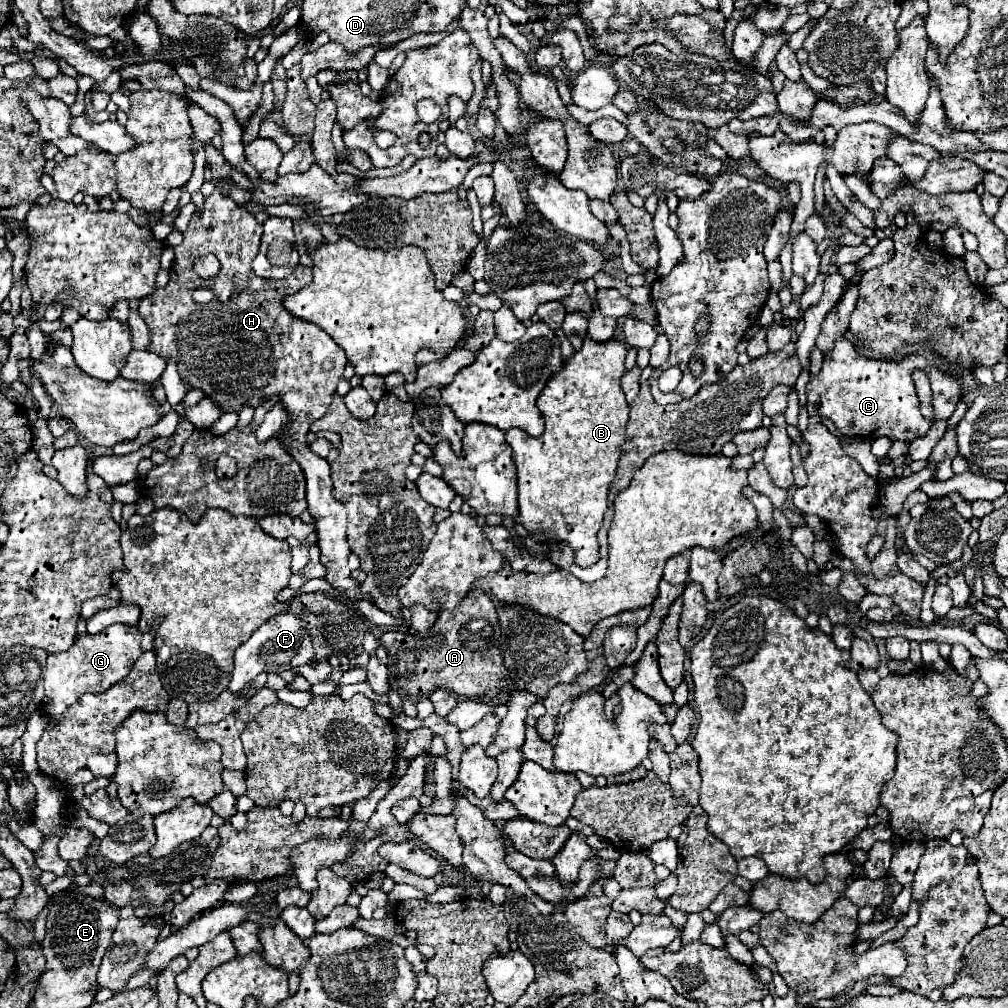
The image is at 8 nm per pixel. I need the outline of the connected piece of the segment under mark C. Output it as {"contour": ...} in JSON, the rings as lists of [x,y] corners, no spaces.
{"contour":[[[844,336],[838,338],[834,348],[824,354],[820,372],[808,382],[808,414],[830,418],[836,428],[850,438],[876,440],[886,436],[890,440],[912,442],[920,436],[926,436],[932,420],[926,420],[920,414],[920,402],[912,382],[914,368],[920,368],[930,376],[930,384],[934,390],[934,420],[950,418],[962,394],[962,382],[958,378],[942,372],[932,362],[916,354],[910,354],[902,360],[864,358]]]}

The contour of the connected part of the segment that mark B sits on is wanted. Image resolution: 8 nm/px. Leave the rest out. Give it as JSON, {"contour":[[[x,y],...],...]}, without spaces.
{"contour":[[[588,334],[580,350],[576,350],[560,372],[550,378],[538,396],[538,408],[546,420],[546,430],[540,438],[534,438],[518,428],[506,432],[506,442],[512,448],[512,458],[518,474],[518,522],[528,532],[544,532],[548,538],[560,538],[574,550],[574,562],[582,568],[592,566],[600,560],[600,546],[596,534],[602,526],[604,512],[608,510],[608,488],[614,480],[616,466],[622,454],[622,444],[626,440],[626,422],[628,422],[628,402],[620,386],[622,376],[626,374],[624,366],[626,346],[618,340],[594,342]]]}

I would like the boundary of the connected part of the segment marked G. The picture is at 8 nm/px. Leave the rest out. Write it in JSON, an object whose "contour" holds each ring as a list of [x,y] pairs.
{"contour":[[[114,624],[100,634],[82,634],[74,640],[74,644],[66,652],[50,654],[44,674],[44,686],[46,696],[40,706],[40,710],[50,718],[60,718],[68,712],[68,708],[86,692],[90,694],[102,694],[130,672],[134,662],[140,654],[154,652],[154,630],[140,632],[136,626],[126,624]]]}

